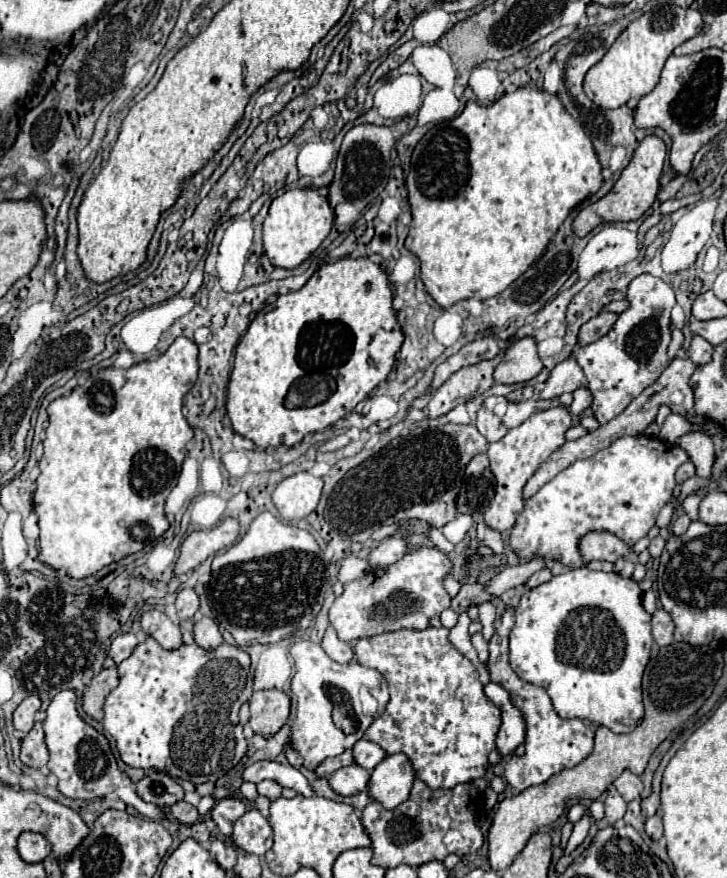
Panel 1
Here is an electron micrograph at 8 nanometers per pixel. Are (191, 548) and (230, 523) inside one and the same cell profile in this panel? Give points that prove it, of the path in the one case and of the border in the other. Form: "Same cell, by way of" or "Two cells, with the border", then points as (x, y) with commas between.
Same cell, by way of (201, 538)

